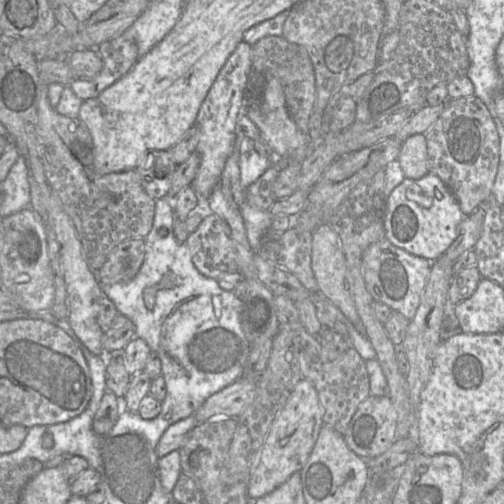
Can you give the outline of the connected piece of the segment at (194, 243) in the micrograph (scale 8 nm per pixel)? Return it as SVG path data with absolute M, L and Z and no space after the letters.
M203 213L203 219L197 229L188 235L193 264L197 270L208 278L218 279L222 274L238 272L237 245L231 238L230 227L216 214Z

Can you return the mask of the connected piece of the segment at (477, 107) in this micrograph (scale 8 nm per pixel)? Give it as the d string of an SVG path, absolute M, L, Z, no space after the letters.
M475 95L449 100L444 111L425 136L429 173L437 175L448 186L464 216L473 213L484 201L492 197L500 160L500 138L486 105Z

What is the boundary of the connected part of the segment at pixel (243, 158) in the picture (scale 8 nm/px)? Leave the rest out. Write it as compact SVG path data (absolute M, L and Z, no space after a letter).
M239 138L238 144L241 185L244 189L247 189L272 166L274 161L261 156L255 150L252 139Z

